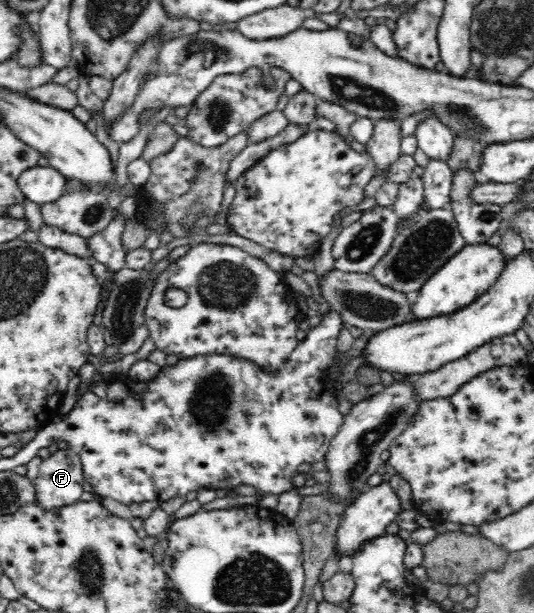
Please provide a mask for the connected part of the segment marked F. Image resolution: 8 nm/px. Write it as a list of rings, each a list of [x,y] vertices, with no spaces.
[[[67,448],[59,449],[47,460],[42,460],[39,467],[39,476],[33,480],[36,491],[36,503],[43,511],[59,510],[80,501],[85,480],[82,472],[82,463],[78,455]]]

